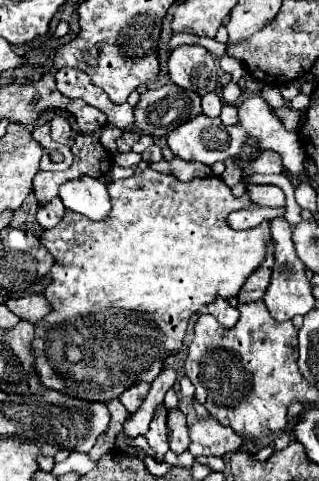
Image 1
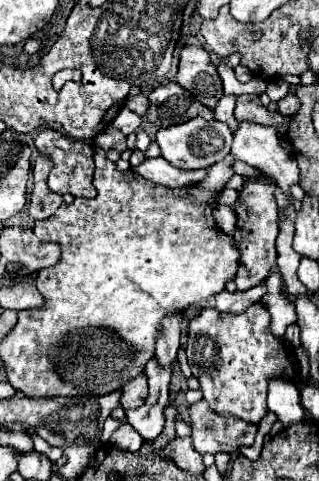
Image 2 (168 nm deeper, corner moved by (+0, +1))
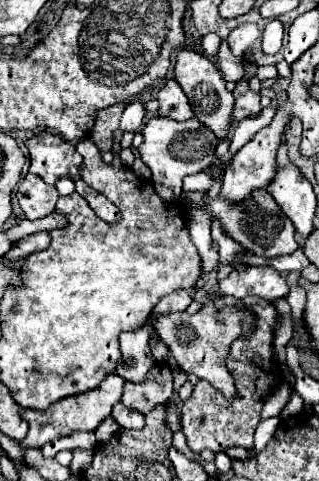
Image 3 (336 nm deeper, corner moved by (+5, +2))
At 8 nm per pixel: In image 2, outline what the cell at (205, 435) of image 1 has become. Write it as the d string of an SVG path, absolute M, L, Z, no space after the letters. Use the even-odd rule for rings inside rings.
M202 399L190 405L192 441L198 453L234 453L240 445L252 445L258 427L236 417L222 417L214 413Z

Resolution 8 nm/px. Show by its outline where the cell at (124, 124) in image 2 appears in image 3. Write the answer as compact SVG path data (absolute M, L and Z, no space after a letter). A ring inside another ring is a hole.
M129 102L123 116L121 116L121 130L129 130L129 132L137 132L143 124L143 116L145 116L145 110L143 110L143 104L141 102Z

